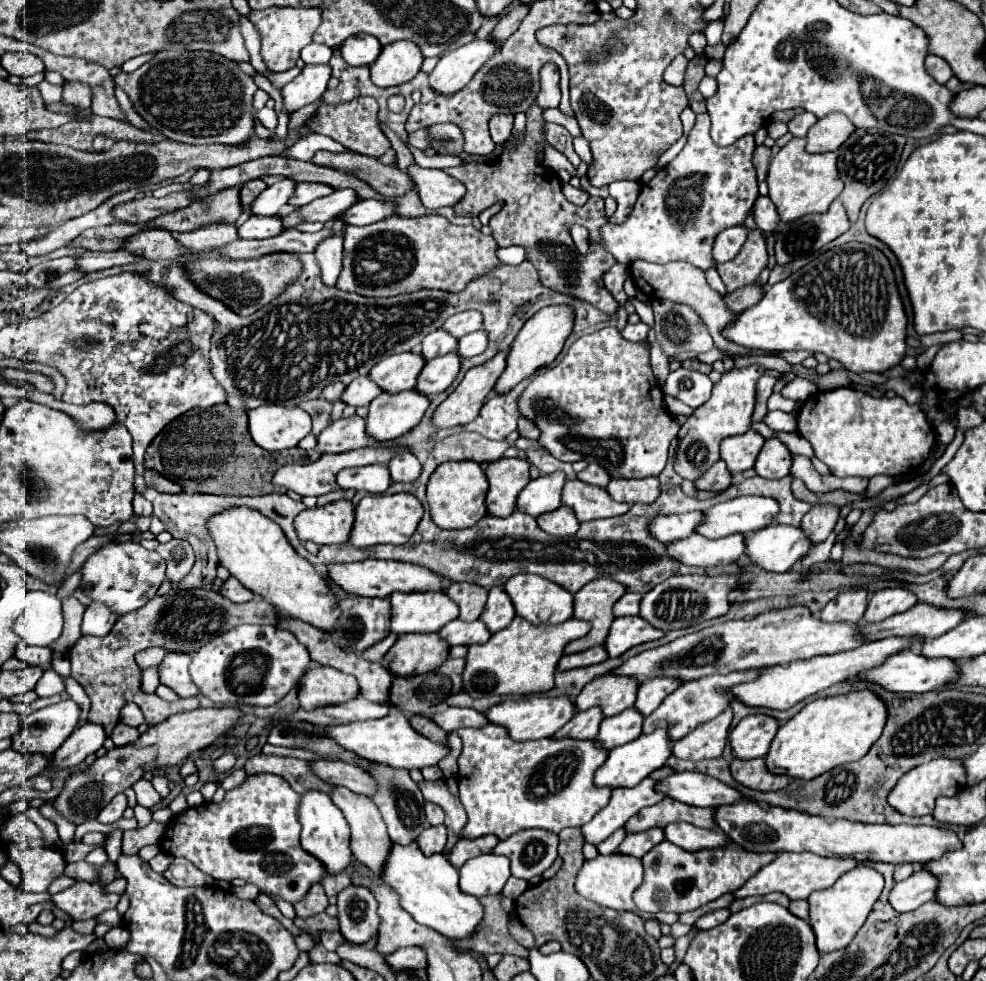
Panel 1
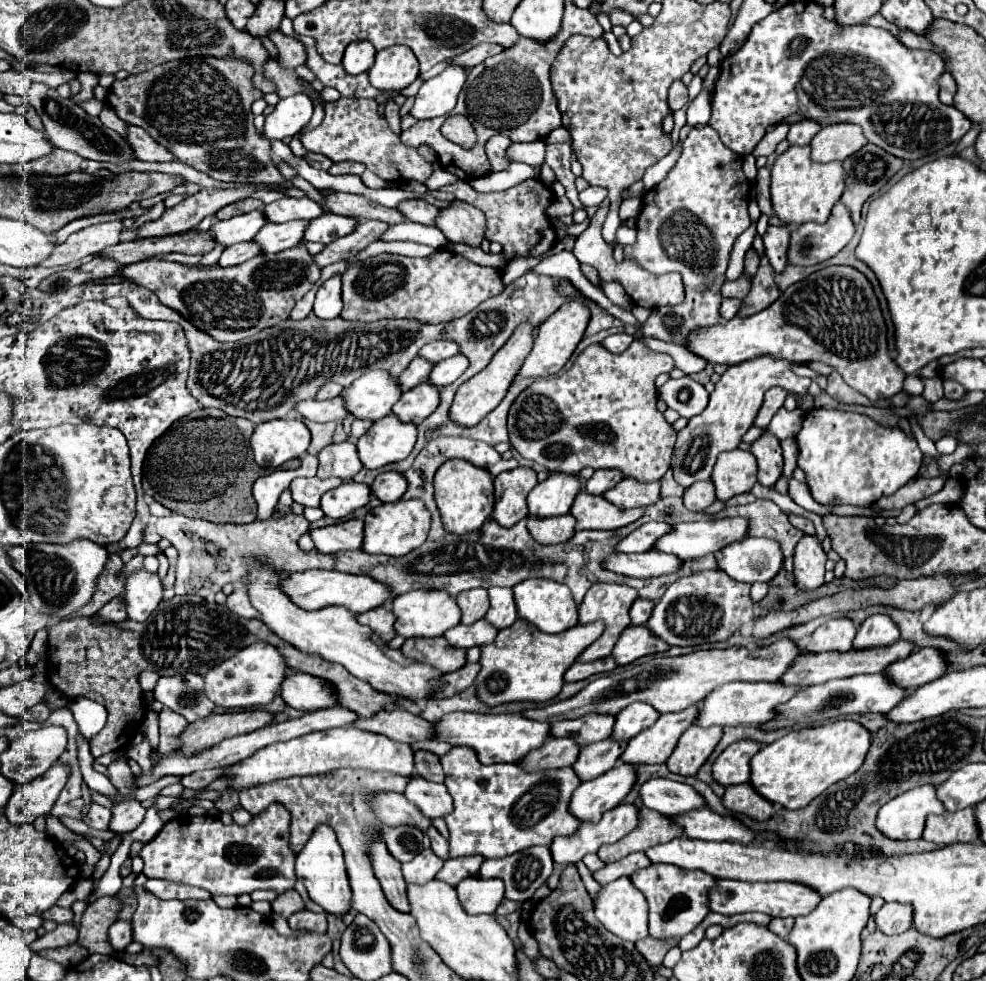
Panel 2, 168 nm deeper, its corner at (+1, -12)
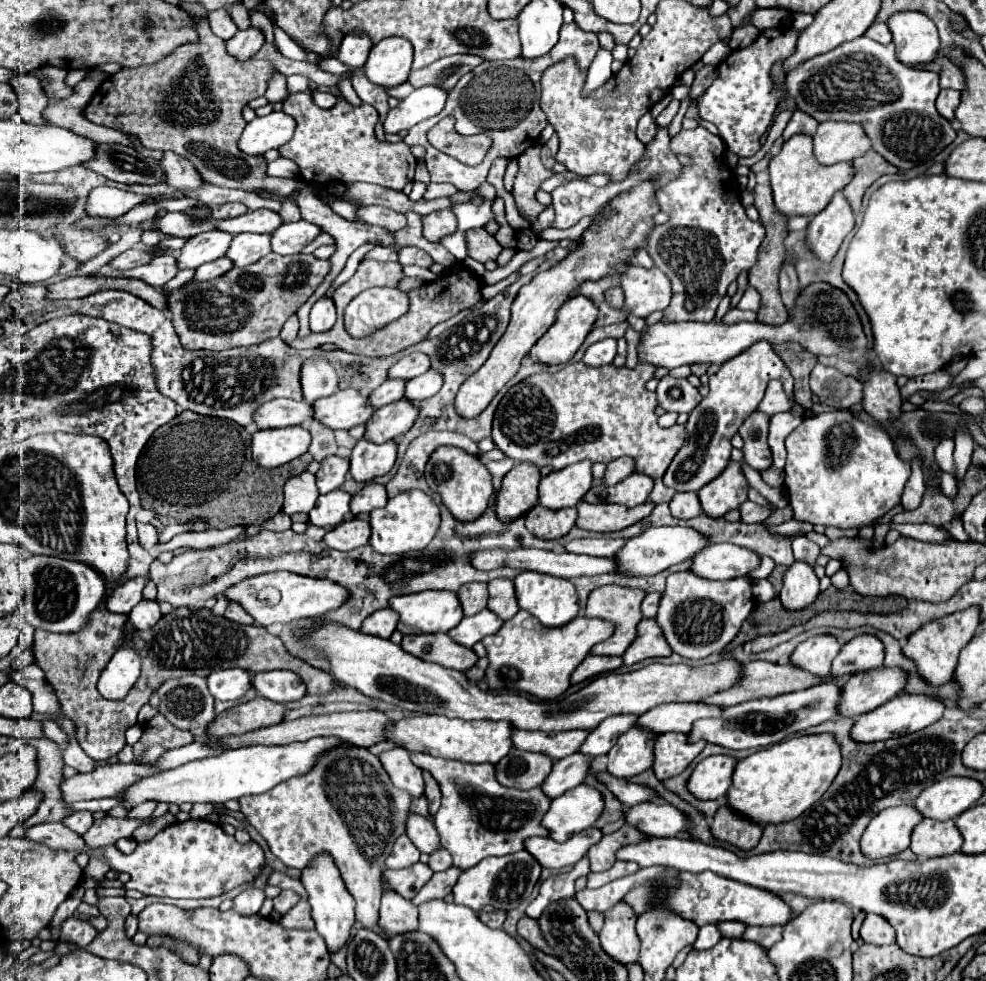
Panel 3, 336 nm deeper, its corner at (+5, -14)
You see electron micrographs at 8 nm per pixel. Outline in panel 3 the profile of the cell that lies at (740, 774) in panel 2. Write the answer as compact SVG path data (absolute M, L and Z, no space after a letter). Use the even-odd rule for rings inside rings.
M712 755L700 761L688 781L688 789L698 799L724 797L732 785L736 759L730 755Z

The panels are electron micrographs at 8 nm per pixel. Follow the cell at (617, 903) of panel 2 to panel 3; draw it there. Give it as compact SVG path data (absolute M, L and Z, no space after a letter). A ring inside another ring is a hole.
M618 901L604 913L604 925L600 931L602 949L620 963L638 961L640 939L636 935L636 915L630 903Z

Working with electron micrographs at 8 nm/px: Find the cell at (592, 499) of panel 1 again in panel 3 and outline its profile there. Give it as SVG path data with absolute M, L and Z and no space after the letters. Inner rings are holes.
M580 501L576 505L578 509L578 519L576 519L576 527L586 529L586 531L600 531L600 533L608 533L608 531L620 531L624 527L630 527L634 523L638 523L640 519L648 517L650 511L654 509L652 501L646 501L634 509L622 507L622 505L592 505L586 501Z

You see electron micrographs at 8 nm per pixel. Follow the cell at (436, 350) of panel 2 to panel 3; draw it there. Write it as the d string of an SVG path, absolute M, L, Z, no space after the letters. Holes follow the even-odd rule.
M418 351L418 353L410 353L410 355L402 357L402 359L388 371L388 377L410 381L410 379L426 373L426 371L430 369L430 363L432 363L432 361L430 361L430 357L428 357L426 353L420 353L420 351Z

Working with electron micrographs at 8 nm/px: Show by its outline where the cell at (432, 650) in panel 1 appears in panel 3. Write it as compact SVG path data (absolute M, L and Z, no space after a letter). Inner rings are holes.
M446 633L404 635L402 649L418 659L432 661L456 671L468 671L478 661L472 649L454 643Z

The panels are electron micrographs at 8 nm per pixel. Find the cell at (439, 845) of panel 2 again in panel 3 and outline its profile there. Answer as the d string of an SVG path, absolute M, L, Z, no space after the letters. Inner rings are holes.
M436 849L434 853L430 853L430 861L428 861L430 869L432 871L444 871L452 865L452 859L450 859L450 853L446 849Z

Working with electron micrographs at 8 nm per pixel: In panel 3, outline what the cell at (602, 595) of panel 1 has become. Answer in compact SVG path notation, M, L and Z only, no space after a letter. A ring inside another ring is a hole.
M602 585L598 589L594 589L588 595L588 603L586 603L586 617L600 617L606 619L614 625L614 633L610 639L598 643L592 647L592 655L622 655L626 651L626 647L634 641L636 637L636 625L640 623L642 615L640 615L640 603L644 599L644 591L642 589L630 589L630 587L620 587L620 585Z

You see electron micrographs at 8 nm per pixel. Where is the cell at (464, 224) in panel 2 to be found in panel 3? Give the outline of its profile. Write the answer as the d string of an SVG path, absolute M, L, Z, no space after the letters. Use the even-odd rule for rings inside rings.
M482 227L466 231L464 239L466 239L468 255L480 263L486 263L488 259L496 259L498 253L502 251L502 245L498 245L498 241Z

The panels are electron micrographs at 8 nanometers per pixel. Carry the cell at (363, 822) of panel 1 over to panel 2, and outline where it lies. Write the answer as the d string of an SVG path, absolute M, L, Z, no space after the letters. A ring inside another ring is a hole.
M378 837L370 841L368 851L370 851L372 865L374 865L374 873L384 889L386 899L400 913L404 913L404 911L408 913L410 903L406 897L406 881L404 881L402 871L400 871L400 861L394 861L394 857L390 857L384 841Z

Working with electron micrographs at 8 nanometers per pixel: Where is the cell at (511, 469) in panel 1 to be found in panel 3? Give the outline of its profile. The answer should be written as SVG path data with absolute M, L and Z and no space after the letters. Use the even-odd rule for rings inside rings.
M518 463L512 467L504 479L502 487L496 493L496 517L502 523L510 523L526 515L538 503L538 483L540 469L528 463Z

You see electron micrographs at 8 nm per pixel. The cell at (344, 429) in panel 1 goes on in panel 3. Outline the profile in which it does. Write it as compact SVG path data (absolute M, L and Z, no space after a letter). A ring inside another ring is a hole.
M328 455L324 461L320 461L320 469L316 473L320 493L330 493L334 489L340 489L348 473L348 463L350 461L346 457L338 455Z

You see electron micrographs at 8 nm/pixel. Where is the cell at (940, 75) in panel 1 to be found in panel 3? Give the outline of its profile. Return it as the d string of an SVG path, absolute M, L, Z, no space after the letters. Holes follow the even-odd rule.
M942 89L938 99L936 99L936 109L940 115L944 115L946 119L954 119L954 109L960 103L960 91L956 89Z

